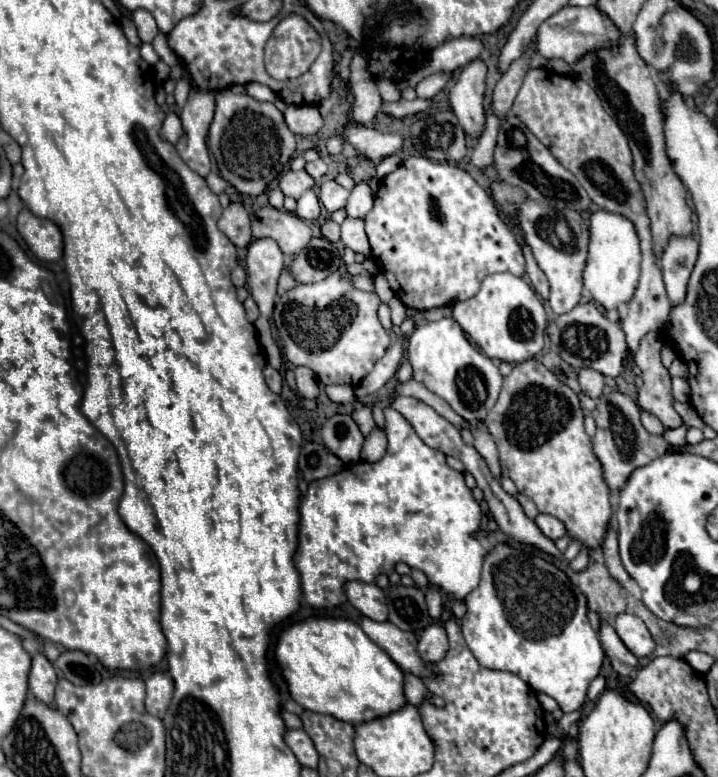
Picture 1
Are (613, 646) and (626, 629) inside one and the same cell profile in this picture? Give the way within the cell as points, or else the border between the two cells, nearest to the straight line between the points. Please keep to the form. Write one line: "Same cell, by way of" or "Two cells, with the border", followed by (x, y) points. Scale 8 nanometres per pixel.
Two cells, with the border (610, 621), (616, 634), (624, 642), (624, 646), (639, 659)

